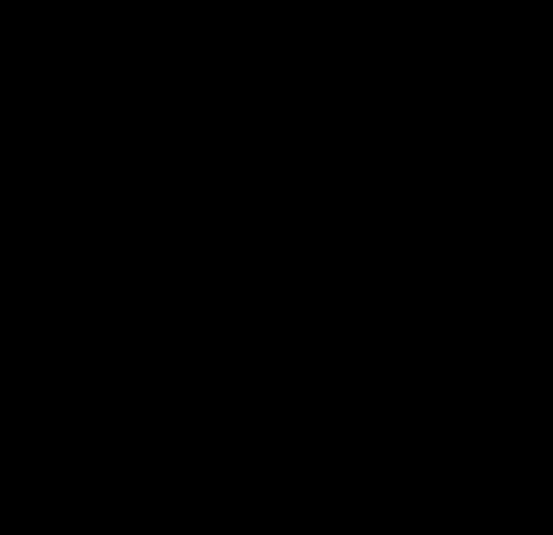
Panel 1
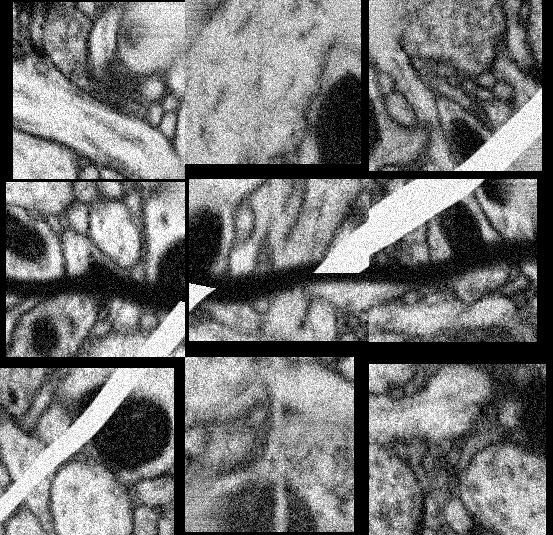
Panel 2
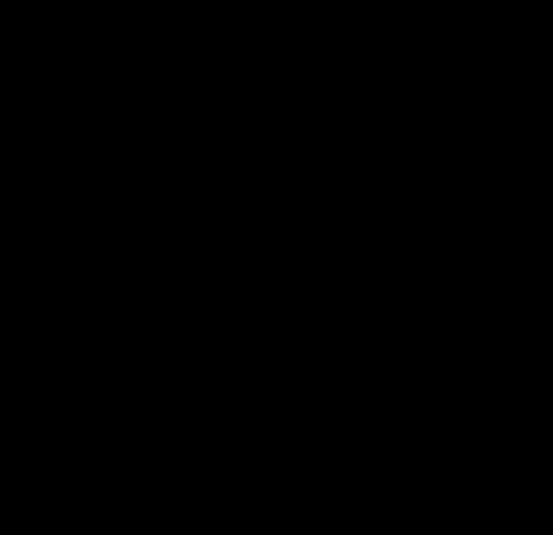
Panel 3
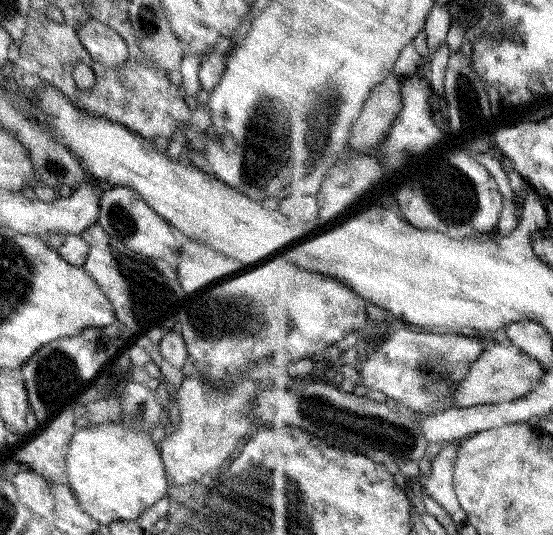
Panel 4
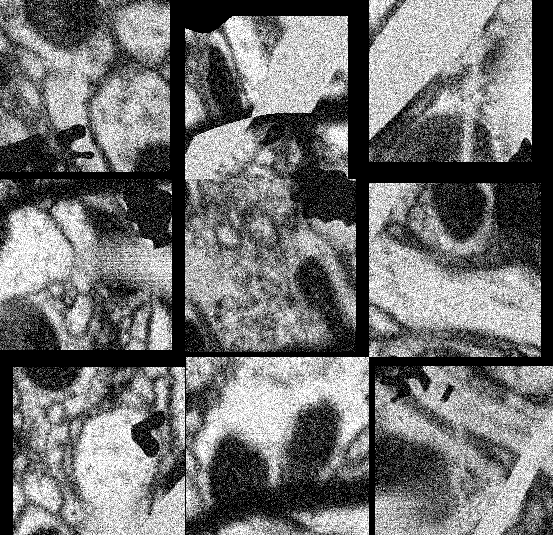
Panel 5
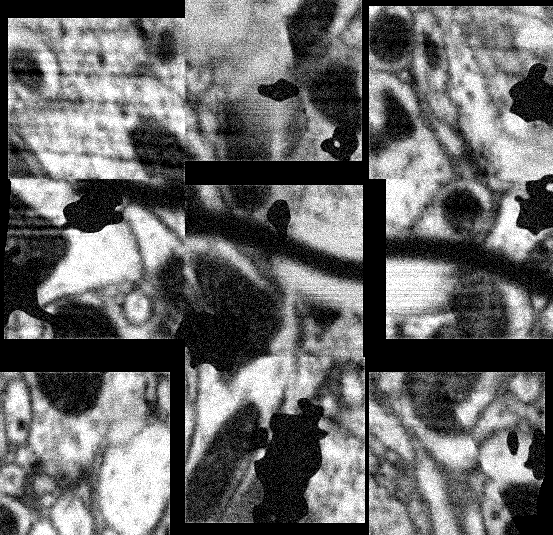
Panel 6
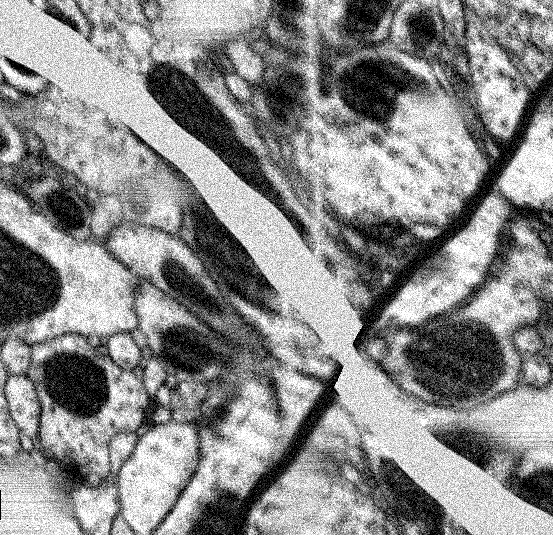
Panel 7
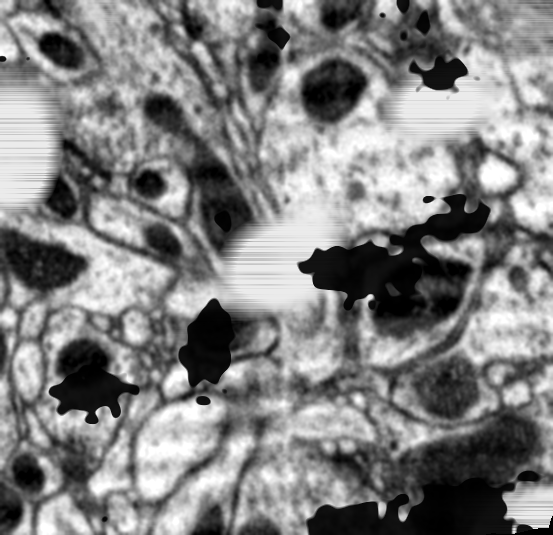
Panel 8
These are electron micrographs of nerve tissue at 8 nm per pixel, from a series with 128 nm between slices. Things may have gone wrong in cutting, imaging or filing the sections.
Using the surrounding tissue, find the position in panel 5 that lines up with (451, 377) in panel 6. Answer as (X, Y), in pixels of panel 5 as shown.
(76, 26)

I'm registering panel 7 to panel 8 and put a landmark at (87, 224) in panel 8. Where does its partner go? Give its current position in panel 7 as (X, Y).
(87, 238)

